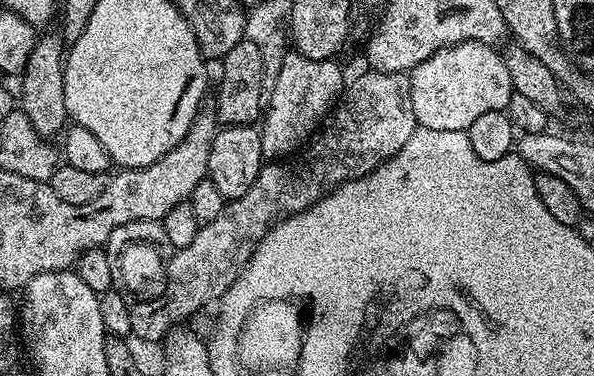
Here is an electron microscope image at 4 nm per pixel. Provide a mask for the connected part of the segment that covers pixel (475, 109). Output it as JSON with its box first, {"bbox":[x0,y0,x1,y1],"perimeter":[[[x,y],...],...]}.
{"bbox":[409,40,515,132],"perimeter":[[[472,40],[439,50],[412,68],[409,89],[418,125],[427,130],[464,132],[487,111],[506,111],[515,93],[505,57],[497,51],[492,44]]]}

